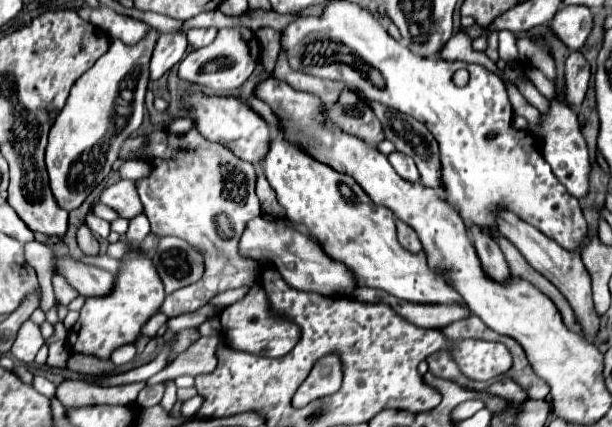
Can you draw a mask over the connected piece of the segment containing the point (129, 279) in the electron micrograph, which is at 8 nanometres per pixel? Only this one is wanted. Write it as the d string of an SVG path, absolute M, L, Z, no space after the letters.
M131 248L131 254L125 256L121 264L111 296L89 298L81 310L79 322L69 332L68 345L71 354L77 354L69 356L69 368L89 378L107 376L114 369L112 361L107 359L111 358L111 352L123 344L133 344L141 336L141 328L145 326L145 322L159 312L163 300L165 300L163 284L155 272L153 262L147 256L143 256L139 248Z

